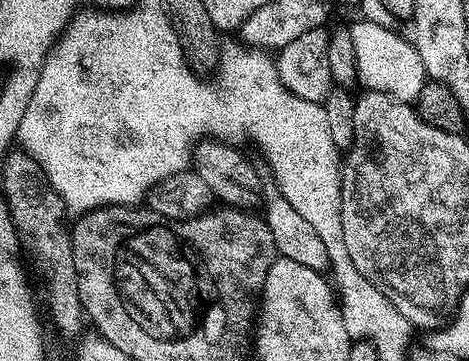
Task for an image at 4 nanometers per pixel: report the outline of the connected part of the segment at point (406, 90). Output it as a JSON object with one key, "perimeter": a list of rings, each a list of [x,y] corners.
{"perimeter":[[[365,20],[350,24],[349,32],[355,46],[357,78],[364,90],[383,92],[397,100],[414,102],[419,89],[427,81],[417,48],[410,40],[397,35],[396,30],[374,25]]]}

